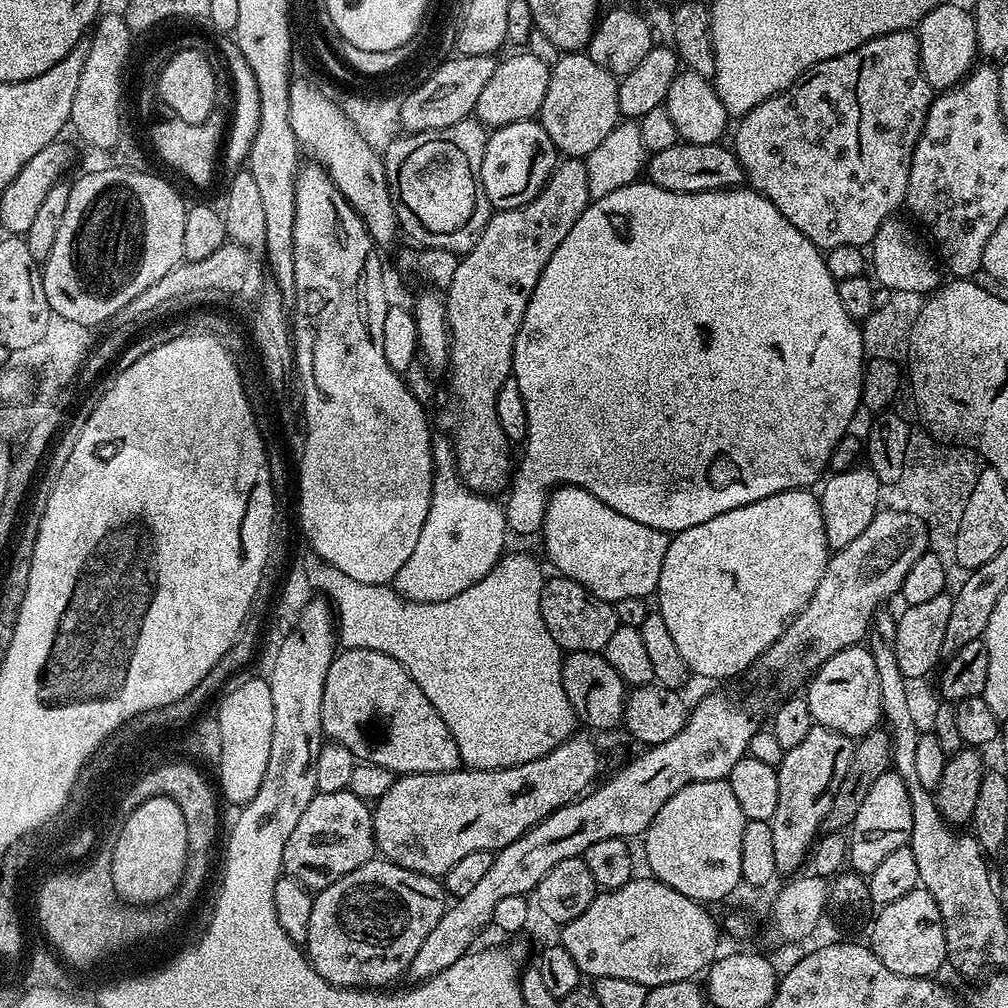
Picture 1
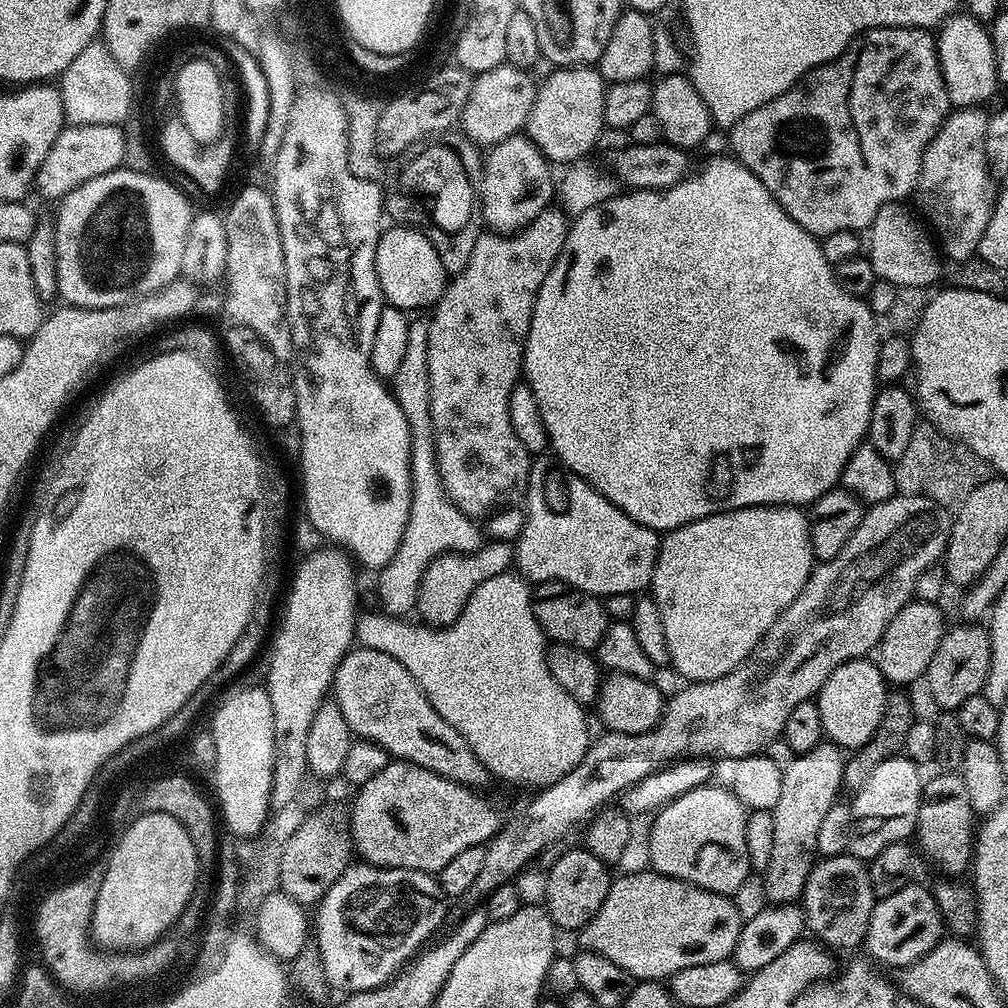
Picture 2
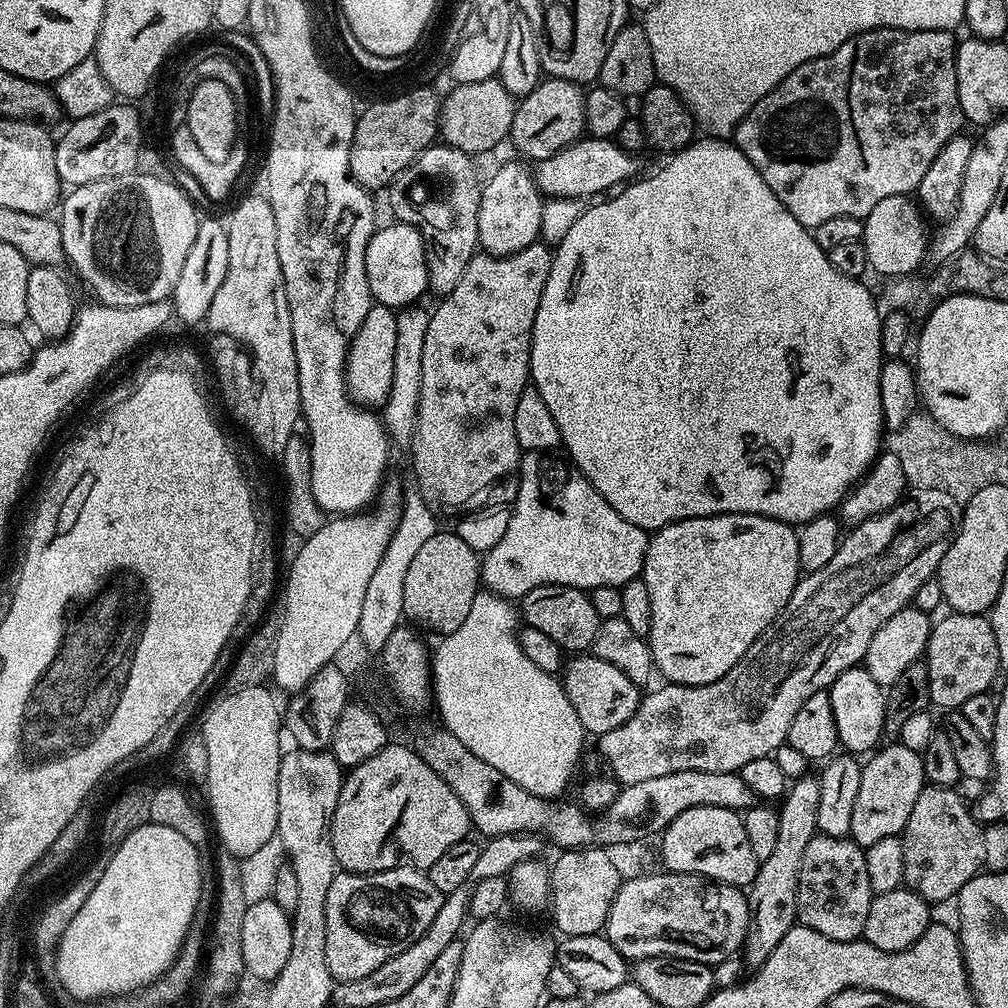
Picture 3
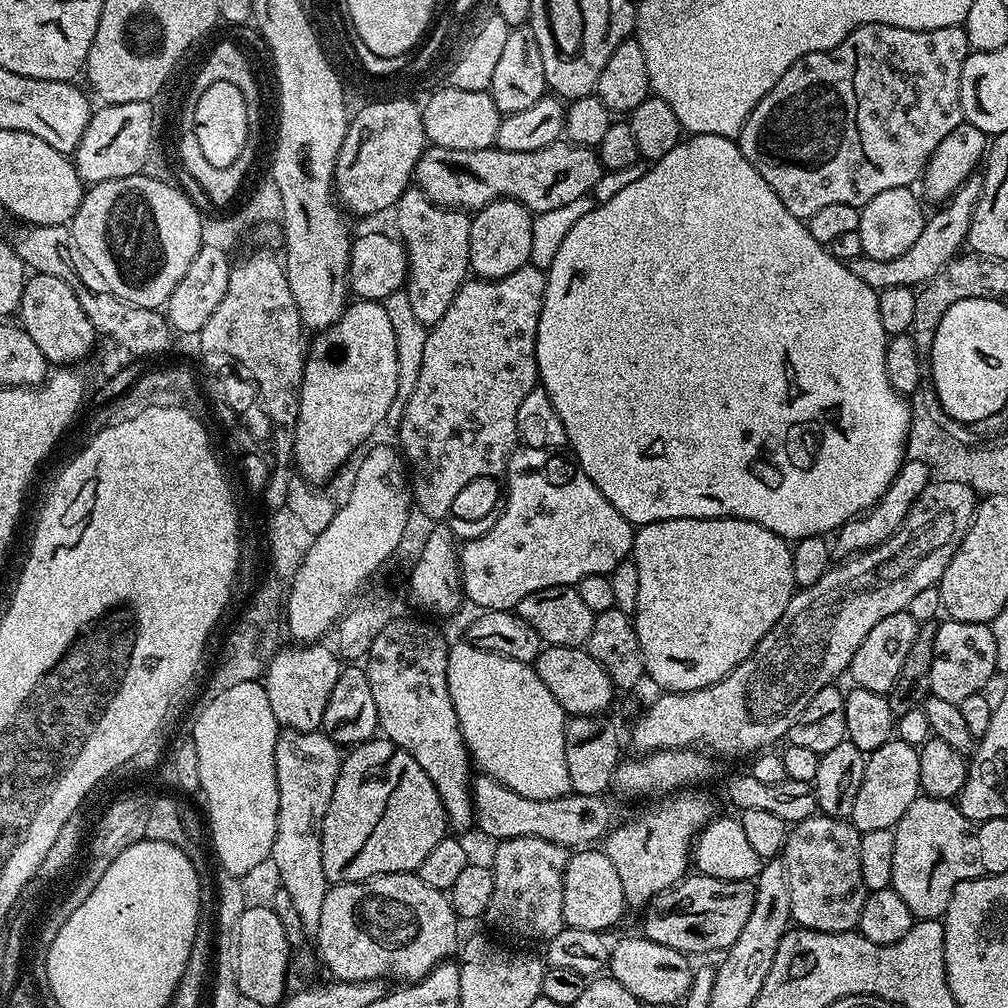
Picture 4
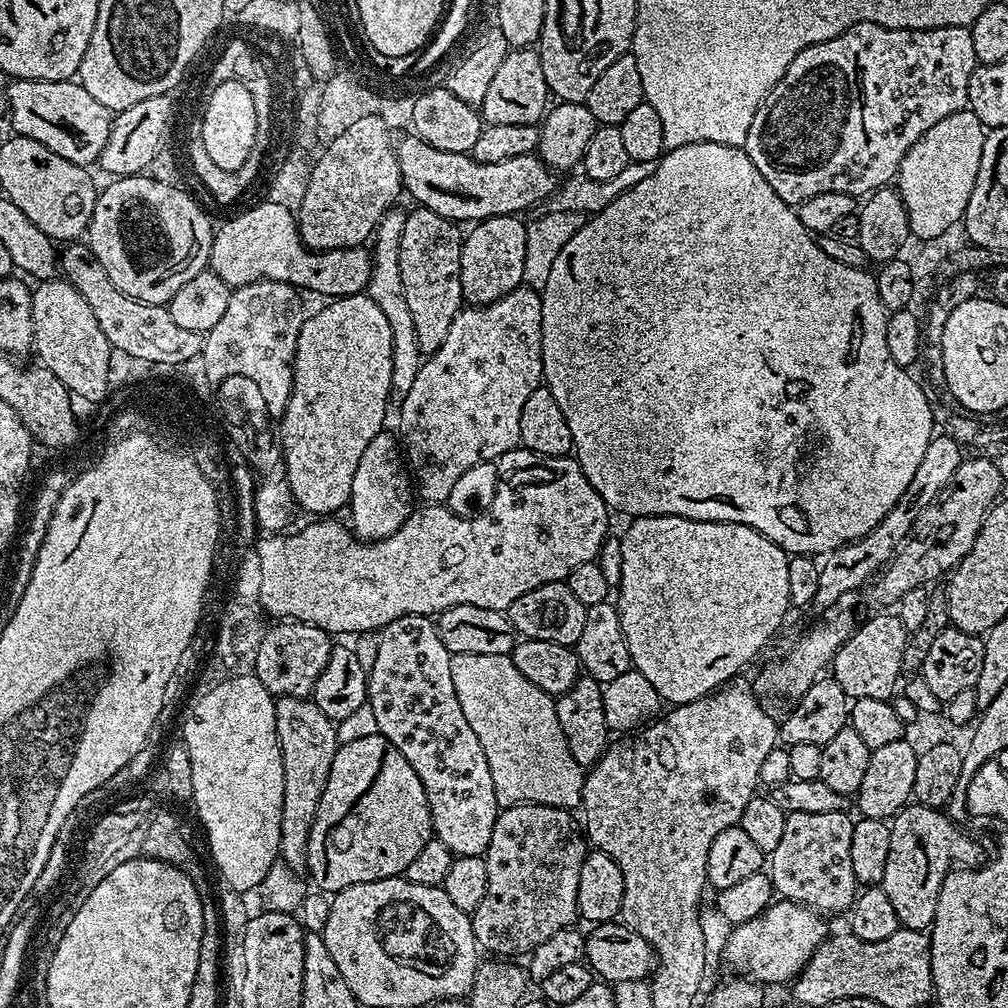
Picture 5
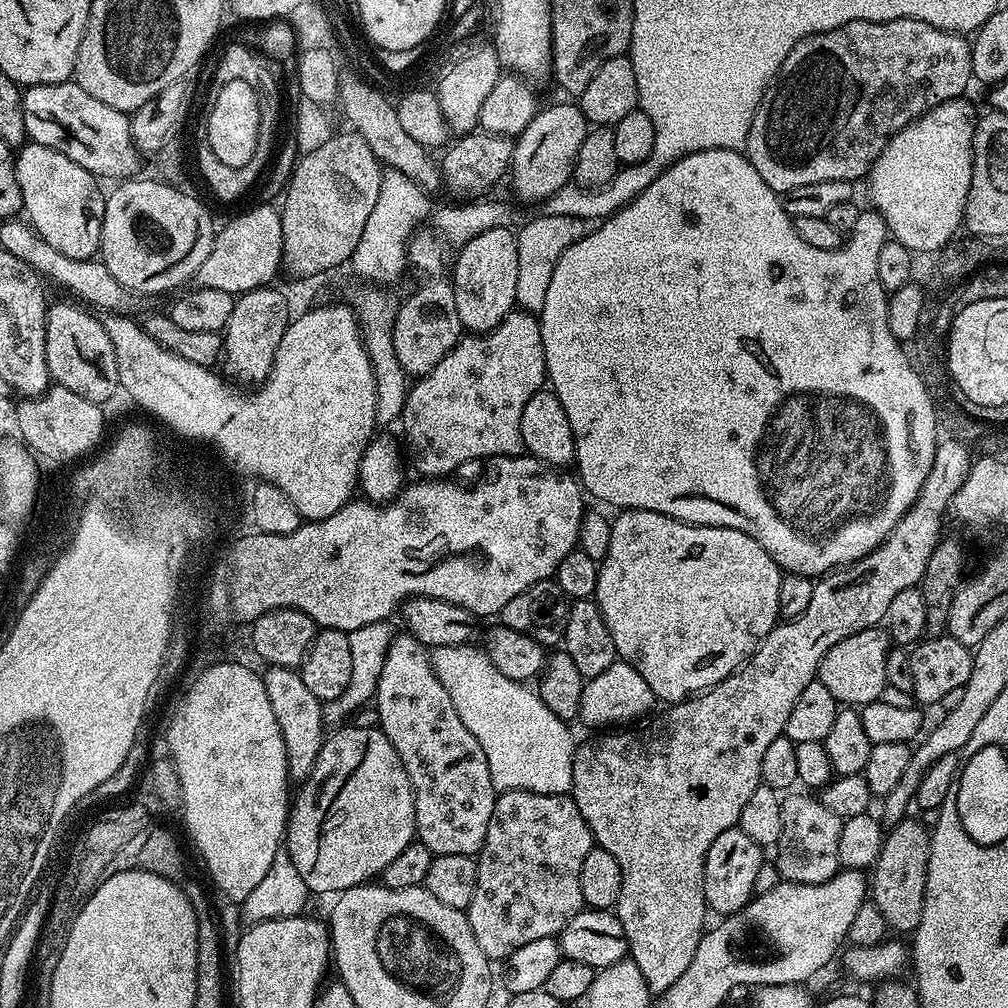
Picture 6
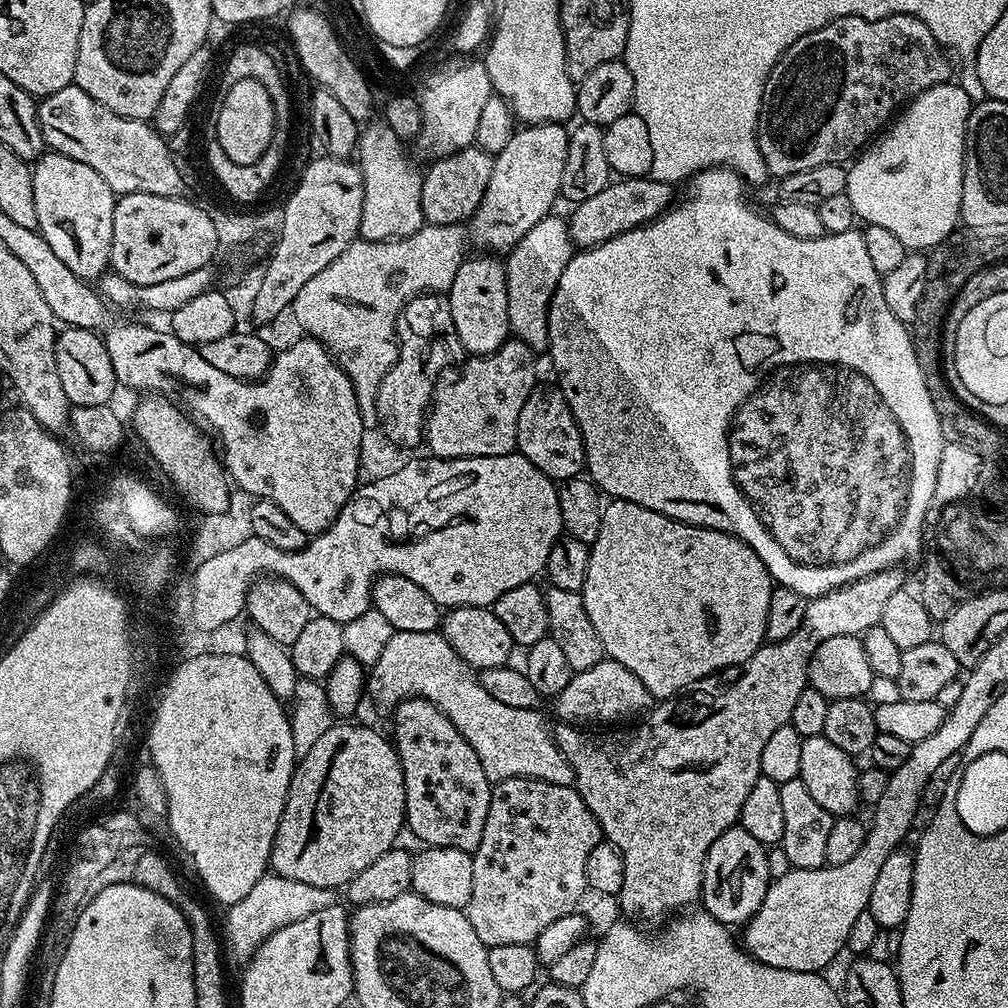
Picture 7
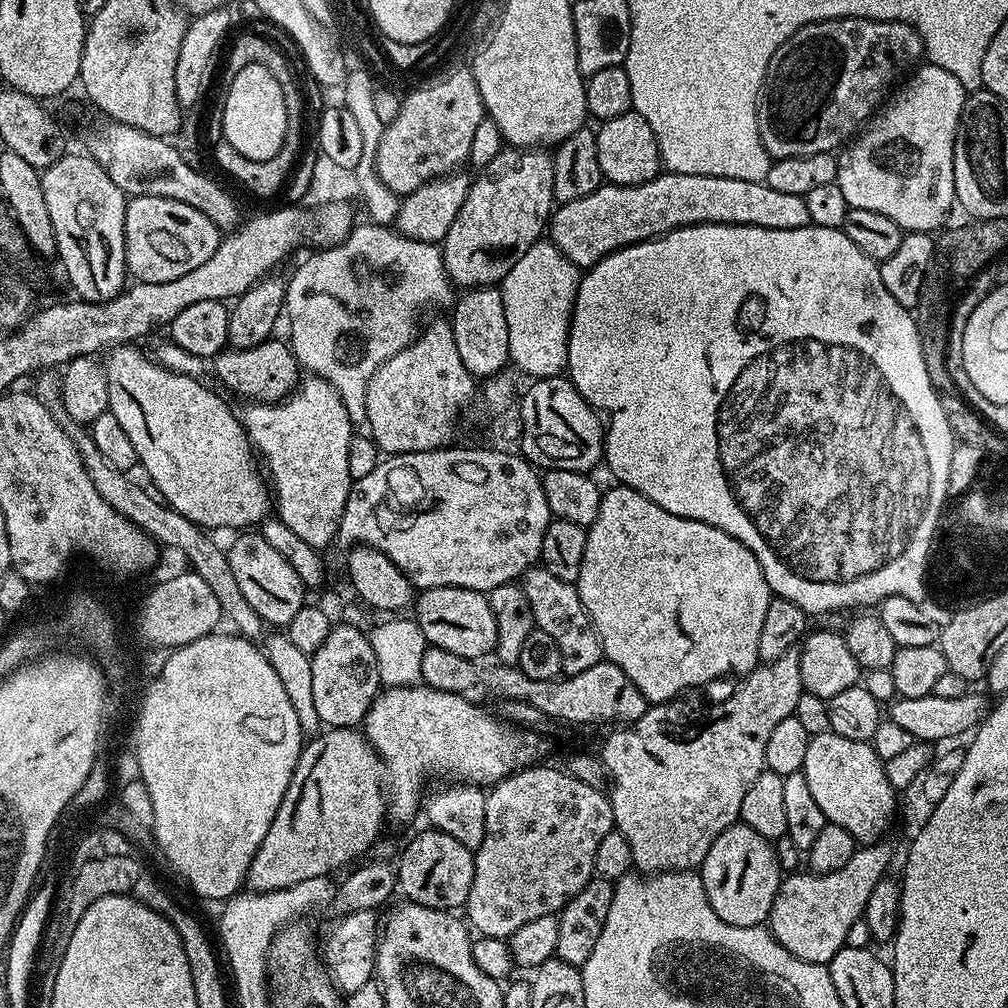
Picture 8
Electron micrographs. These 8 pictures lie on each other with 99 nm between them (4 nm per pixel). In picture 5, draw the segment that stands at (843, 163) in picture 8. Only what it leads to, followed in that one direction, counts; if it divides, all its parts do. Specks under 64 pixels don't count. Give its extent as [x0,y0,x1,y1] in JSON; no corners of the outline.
[894,107,985,241]

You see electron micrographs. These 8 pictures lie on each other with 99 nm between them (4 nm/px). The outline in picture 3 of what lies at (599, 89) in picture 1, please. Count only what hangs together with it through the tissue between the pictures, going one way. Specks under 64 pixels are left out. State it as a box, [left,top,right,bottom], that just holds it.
[510,78,585,162]

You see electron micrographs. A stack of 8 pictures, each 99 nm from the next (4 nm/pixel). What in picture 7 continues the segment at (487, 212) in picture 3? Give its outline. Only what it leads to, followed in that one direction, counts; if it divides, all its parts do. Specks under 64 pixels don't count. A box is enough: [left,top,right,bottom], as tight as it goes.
[447,254,510,356]

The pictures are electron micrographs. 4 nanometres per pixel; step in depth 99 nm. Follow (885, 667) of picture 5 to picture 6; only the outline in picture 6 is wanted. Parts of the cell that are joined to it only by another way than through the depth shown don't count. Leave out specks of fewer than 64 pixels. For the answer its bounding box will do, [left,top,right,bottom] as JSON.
[818,626,890,706]

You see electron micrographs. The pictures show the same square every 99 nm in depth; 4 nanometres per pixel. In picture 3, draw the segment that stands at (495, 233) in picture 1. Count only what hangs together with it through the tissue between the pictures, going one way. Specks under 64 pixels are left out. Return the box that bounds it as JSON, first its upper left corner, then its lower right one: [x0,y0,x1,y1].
[416,242,553,509]

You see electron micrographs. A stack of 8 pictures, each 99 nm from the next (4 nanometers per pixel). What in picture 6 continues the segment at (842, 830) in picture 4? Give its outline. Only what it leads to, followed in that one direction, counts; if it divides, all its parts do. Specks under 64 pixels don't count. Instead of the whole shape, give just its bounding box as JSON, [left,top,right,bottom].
[774,791,844,884]

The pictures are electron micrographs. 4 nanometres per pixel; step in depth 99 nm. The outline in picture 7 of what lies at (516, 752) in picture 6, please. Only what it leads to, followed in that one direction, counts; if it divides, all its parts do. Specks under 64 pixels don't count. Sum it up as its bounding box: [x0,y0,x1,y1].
[366,631,574,786]

